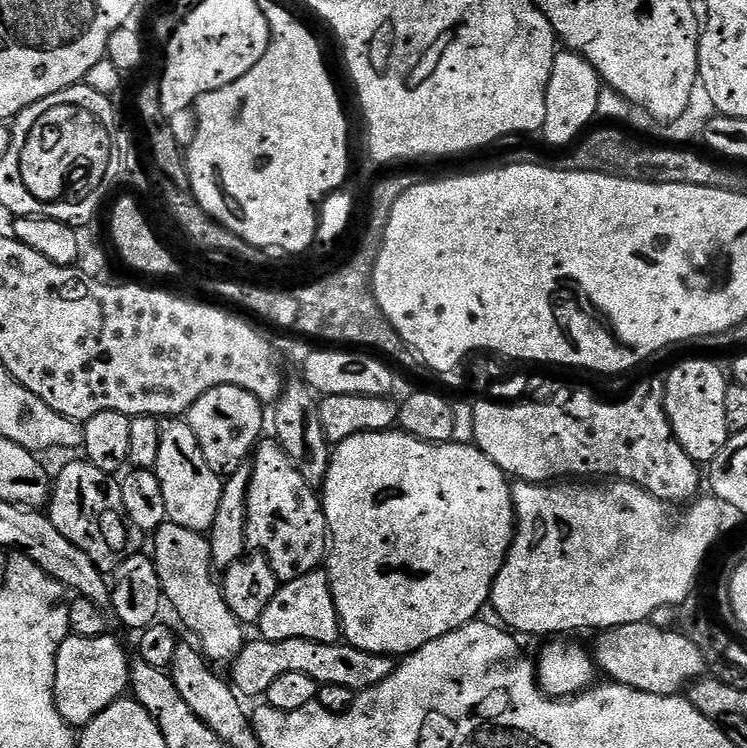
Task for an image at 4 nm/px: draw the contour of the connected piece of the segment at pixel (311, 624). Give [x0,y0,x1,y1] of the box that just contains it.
[258,570,342,643]

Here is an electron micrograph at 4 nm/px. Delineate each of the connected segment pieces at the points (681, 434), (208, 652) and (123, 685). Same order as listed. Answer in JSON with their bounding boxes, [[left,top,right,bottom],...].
[[663,360,730,466],[154,522,246,661],[56,634,132,726]]

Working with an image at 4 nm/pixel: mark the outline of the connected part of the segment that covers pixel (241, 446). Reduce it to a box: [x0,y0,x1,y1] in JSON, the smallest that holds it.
[186,386,264,470]

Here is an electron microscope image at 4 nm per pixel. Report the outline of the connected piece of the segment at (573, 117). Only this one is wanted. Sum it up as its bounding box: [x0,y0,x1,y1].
[542,50,601,145]

